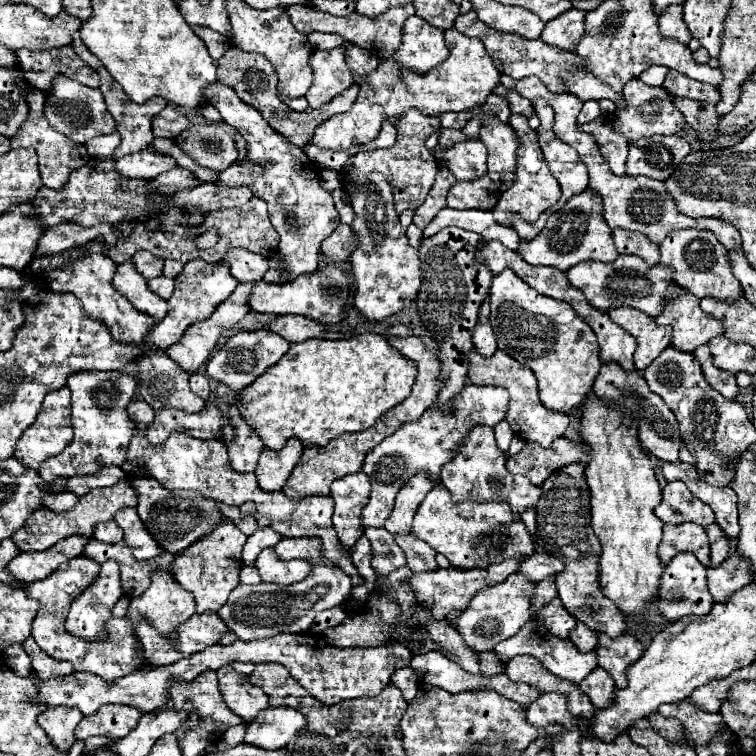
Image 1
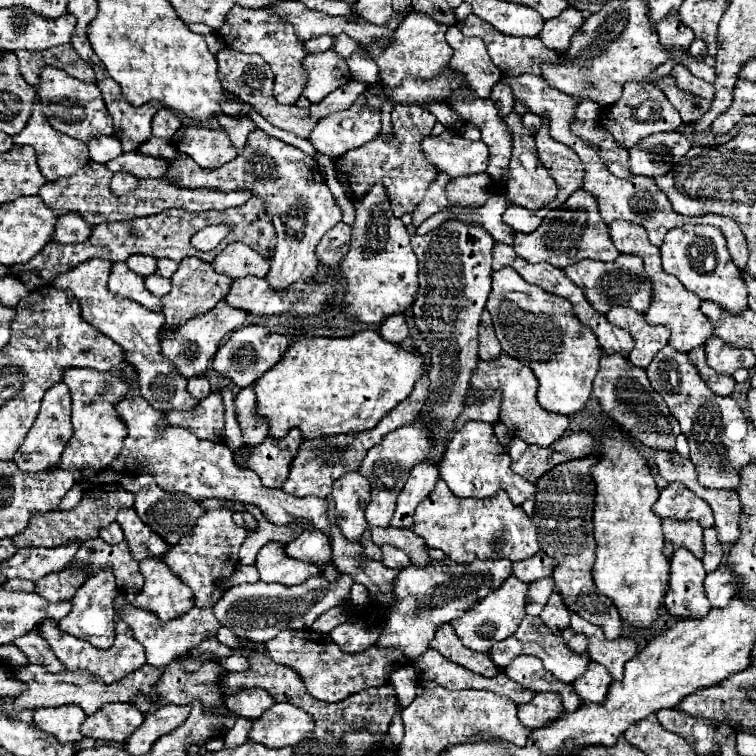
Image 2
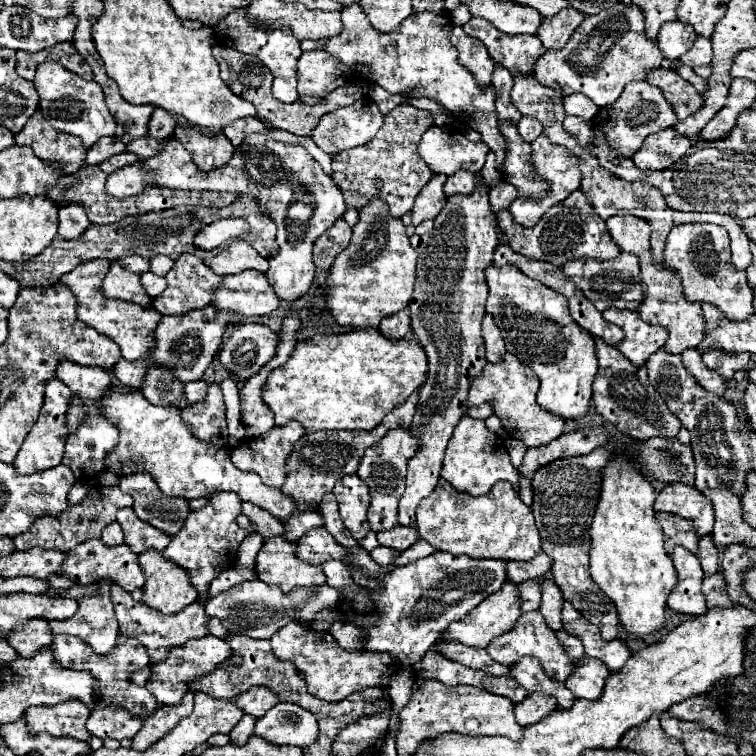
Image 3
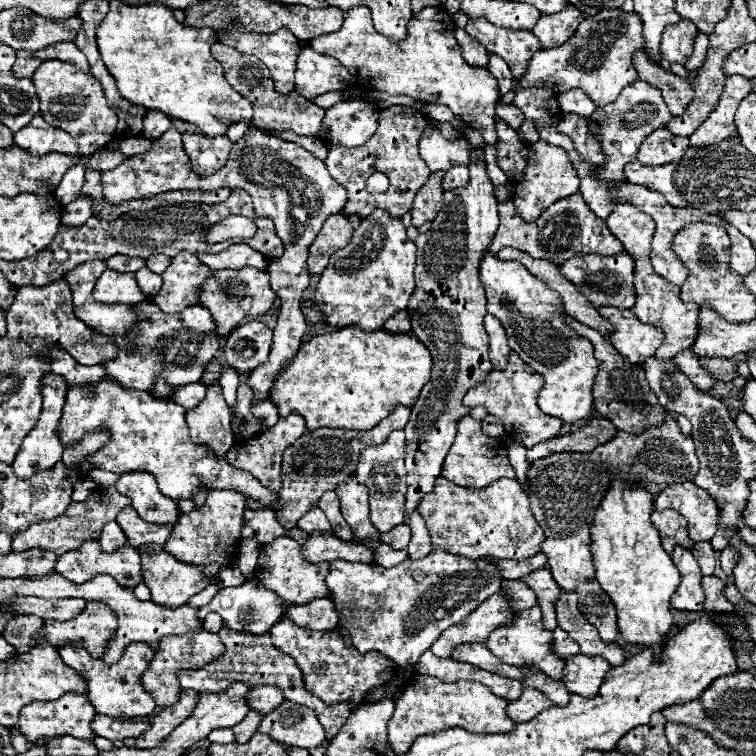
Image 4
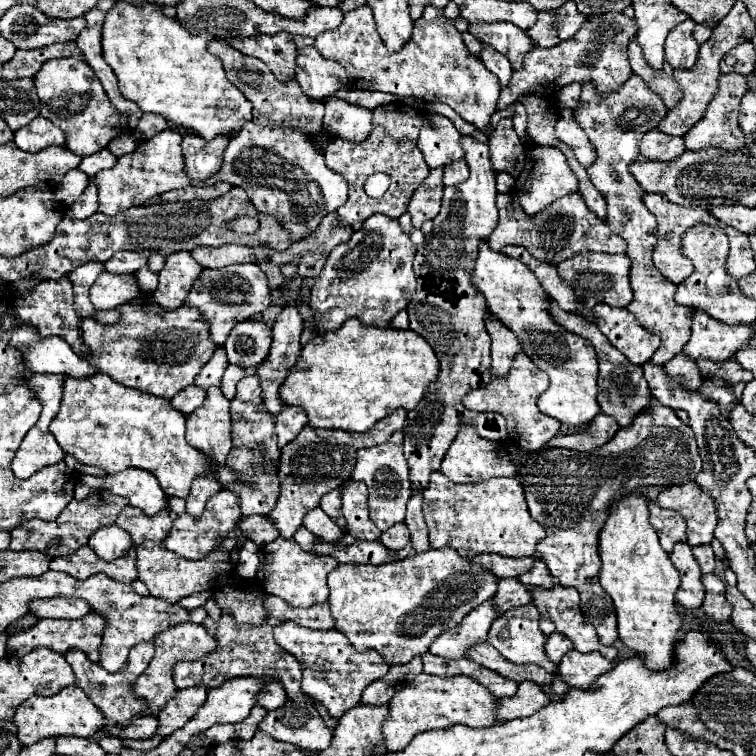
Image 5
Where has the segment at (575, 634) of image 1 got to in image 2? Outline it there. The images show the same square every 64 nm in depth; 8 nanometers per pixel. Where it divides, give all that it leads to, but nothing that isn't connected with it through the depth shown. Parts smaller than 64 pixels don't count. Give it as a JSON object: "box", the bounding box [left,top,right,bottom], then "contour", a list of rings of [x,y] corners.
{"box":[562,628,588,654],"contour":[[[568,628],[568,632],[564,632],[562,636],[564,636],[564,640],[568,642],[568,646],[570,646],[572,652],[576,652],[576,654],[584,654],[584,652],[588,650],[588,638],[586,638],[584,634],[580,634],[580,632],[572,632],[572,630]]]}

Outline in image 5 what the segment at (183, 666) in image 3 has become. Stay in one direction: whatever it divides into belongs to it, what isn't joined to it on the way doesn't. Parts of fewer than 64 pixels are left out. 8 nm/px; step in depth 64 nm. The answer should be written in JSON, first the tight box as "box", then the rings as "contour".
{"box":[134,624,216,710],"contour":[[[180,624],[174,626],[162,634],[158,634],[154,638],[155,655],[150,662],[150,666],[146,668],[146,672],[136,680],[134,684],[134,692],[146,700],[148,710],[160,710],[172,694],[176,694],[176,684],[172,680],[172,668],[176,666],[176,662],[184,662],[184,660],[200,660],[204,658],[208,652],[212,652],[212,648],[216,648],[216,640],[212,640],[212,636],[204,630],[204,626],[198,624]]]}

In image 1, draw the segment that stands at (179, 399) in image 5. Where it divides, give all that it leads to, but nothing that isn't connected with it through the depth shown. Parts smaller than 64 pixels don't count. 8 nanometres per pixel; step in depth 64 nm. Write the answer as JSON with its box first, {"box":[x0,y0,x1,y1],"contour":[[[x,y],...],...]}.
{"box":[190,372,210,400],"contour":[[[196,372],[196,374],[190,376],[190,388],[202,400],[208,400],[208,396],[210,396],[210,384],[208,384],[208,378],[202,372]]]}

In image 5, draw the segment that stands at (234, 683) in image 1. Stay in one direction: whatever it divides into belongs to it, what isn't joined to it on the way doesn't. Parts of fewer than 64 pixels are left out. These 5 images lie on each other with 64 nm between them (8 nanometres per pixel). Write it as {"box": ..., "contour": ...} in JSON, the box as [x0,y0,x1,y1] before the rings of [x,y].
{"box":[256,682,288,710],"contour":[[[270,682],[256,694],[256,704],[266,710],[274,710],[280,704],[284,704],[286,700],[288,700],[288,696],[286,696],[284,686],[280,682]]]}

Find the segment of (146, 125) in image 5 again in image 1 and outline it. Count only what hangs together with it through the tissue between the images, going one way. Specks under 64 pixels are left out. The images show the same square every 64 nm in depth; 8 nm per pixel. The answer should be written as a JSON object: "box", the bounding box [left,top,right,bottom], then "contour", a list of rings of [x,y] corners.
{"box":[152,106,192,138],"contour":[[[166,106],[162,112],[158,112],[154,118],[152,118],[152,132],[154,136],[158,138],[176,138],[180,132],[188,130],[192,124],[190,120],[178,112],[176,108],[172,106]]]}

